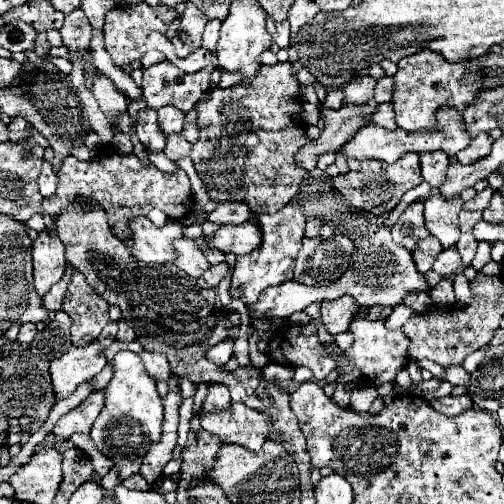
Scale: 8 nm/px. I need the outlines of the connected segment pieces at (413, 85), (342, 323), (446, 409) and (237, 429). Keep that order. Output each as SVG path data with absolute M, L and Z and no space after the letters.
M422 50L418 54L408 56L398 62L398 72L394 76L394 96L392 106L396 112L396 124L406 132L432 130L438 128L436 112L442 106L450 106L456 112L464 112L474 100L480 96L482 80L486 80L488 68L480 64L480 60L462 60L462 62L446 62L442 54Z
M342 296L342 298L320 304L322 322L324 322L324 326L328 328L330 334L338 334L338 332L348 330L350 318L358 310L360 310L360 306L356 304L356 300L352 296Z
M468 394L462 396L444 396L438 400L432 400L432 408L440 414L448 414L448 416L458 416L460 412L472 408L472 398Z
M232 404L230 410L214 410L200 414L202 428L216 434L224 444L242 444L258 452L272 430L272 418L244 404Z

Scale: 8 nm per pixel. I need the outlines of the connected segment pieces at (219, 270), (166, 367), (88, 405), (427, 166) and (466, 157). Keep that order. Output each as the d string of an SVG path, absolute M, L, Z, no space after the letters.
M220 262L220 264L210 266L210 268L202 274L202 278L206 280L206 284L208 284L210 288L214 288L214 286L220 284L220 280L222 280L230 270L232 270L232 268L230 268L226 262Z
M142 352L140 354L144 366L146 366L146 372L158 380L158 382L168 382L170 380L170 364L166 360L166 356L162 354L156 354L156 352Z
M96 390L82 404L72 408L68 414L64 414L56 422L54 434L62 436L62 438L70 438L74 432L88 434L94 420L100 416L102 408L104 408L104 390Z
M424 152L420 154L420 168L422 178L432 188L440 188L442 182L446 182L446 168L448 168L448 156L444 152Z
M481 132L462 152L456 154L456 158L458 158L460 164L472 164L478 158L484 158L486 154L490 153L493 142L494 139L489 133Z

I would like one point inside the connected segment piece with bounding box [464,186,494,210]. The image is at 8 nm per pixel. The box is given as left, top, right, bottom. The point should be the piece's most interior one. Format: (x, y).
(480, 201)

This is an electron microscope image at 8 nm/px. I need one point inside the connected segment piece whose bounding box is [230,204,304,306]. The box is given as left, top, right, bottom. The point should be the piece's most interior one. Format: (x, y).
(273, 263)

